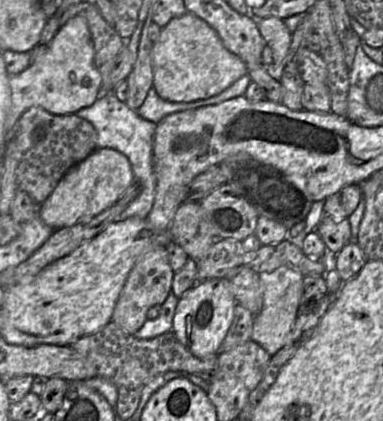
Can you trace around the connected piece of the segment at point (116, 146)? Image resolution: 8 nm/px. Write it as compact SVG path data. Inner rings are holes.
M113 93L99 95L89 107L78 110L75 115L90 122L96 130L97 148L111 148L124 154L130 161L134 182L140 185L139 195L131 201L116 221L131 217L147 219L154 203L156 192L156 176L153 167L153 141L156 124L147 121L120 101Z

